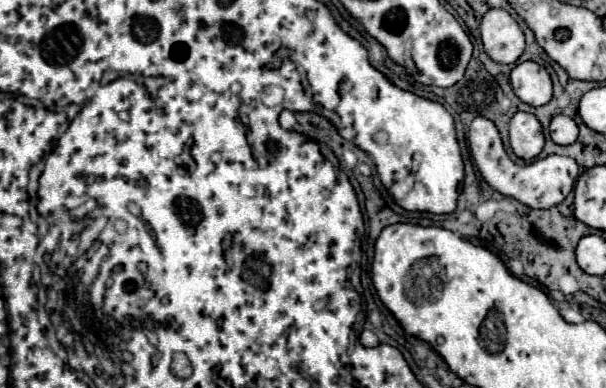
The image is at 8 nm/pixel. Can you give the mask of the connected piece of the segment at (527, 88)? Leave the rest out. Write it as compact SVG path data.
M535 62L517 64L511 72L511 86L517 98L529 106L543 106L553 94L547 70Z

